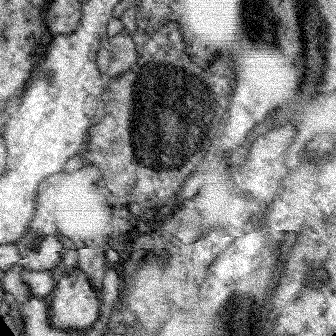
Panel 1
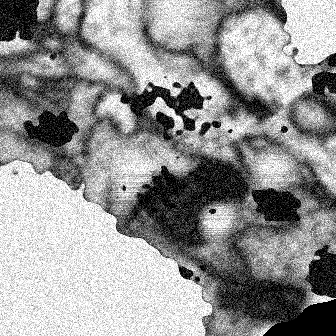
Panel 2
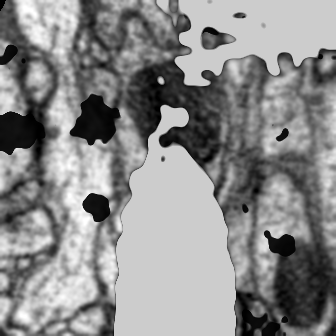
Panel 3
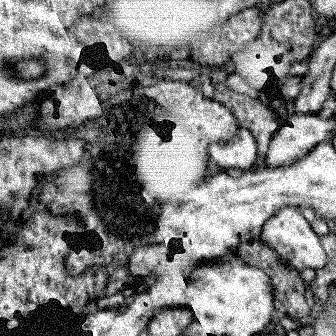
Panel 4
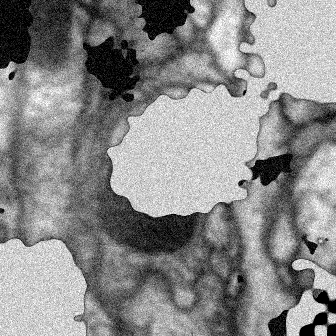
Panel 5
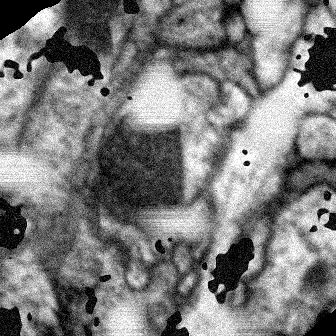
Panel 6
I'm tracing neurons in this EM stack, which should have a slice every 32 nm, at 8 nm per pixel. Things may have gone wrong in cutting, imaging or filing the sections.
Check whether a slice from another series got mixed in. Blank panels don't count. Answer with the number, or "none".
none

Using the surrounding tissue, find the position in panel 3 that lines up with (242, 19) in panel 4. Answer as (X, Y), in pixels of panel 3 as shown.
(246, 275)

